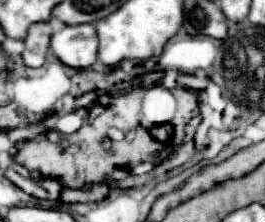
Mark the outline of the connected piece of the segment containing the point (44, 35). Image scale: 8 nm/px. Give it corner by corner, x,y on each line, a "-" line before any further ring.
35,22
25,38
25,50
23,50
23,62
25,66
39,68
45,62
51,34
55,32
51,22

